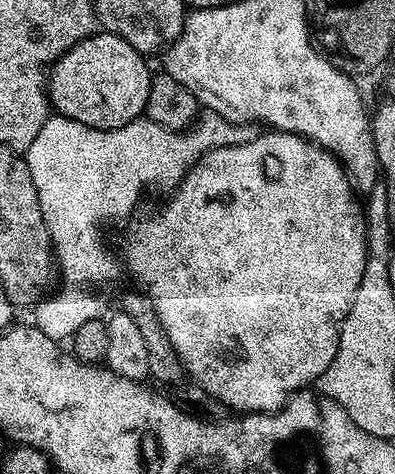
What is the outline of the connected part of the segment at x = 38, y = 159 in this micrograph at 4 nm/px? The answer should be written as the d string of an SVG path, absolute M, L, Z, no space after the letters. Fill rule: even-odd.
M214 110L198 113L195 121L188 128L178 132L168 130L155 124L147 117L136 118L131 124L123 124L123 128L100 130L87 124L79 124L79 120L51 116L39 128L39 136L31 140L28 150L24 151L25 163L31 168L31 181L35 184L35 196L39 196L39 212L43 212L43 224L47 224L49 241L53 243L53 253L59 274L65 277L69 286L74 286L73 298L69 294L57 294L53 298L53 306L61 310L65 318L73 314L73 302L77 306L89 306L93 298L85 294L88 286L101 286L104 282L113 282L123 274L123 262L105 247L105 234L101 229L125 218L137 206L145 186L154 186L157 190L172 191L189 168L201 157L215 148L238 146L248 142L251 137L250 127L245 124L223 120Z

